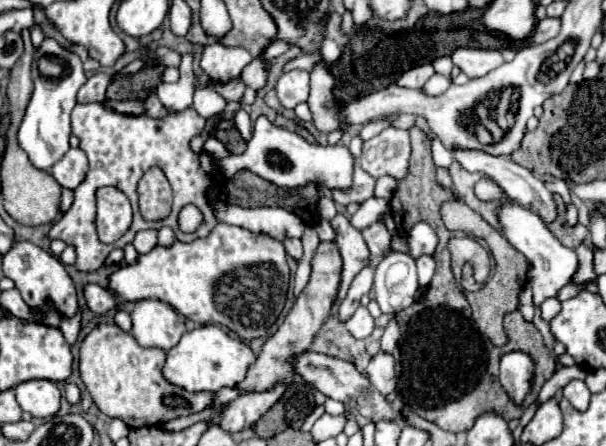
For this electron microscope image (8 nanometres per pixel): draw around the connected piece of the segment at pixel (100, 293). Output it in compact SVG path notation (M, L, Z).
M85 284L83 294L85 294L87 308L97 316L107 314L109 310L113 310L117 306L117 300L105 288L101 288L97 284Z

